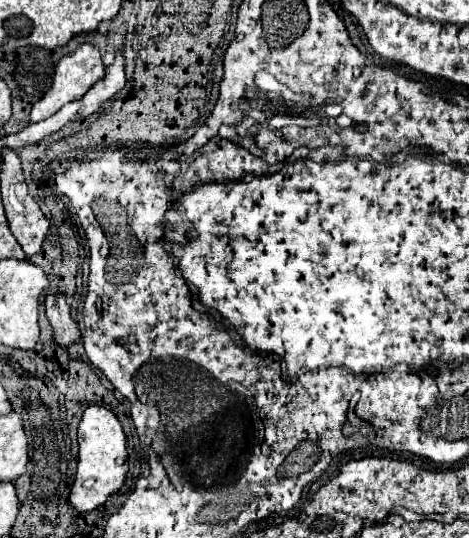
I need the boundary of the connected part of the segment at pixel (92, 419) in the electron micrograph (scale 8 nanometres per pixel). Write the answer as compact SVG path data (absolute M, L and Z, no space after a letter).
M89 406L78 426L78 463L71 486L69 504L77 512L91 512L113 496L125 482L127 474L127 440L117 416L105 406Z

